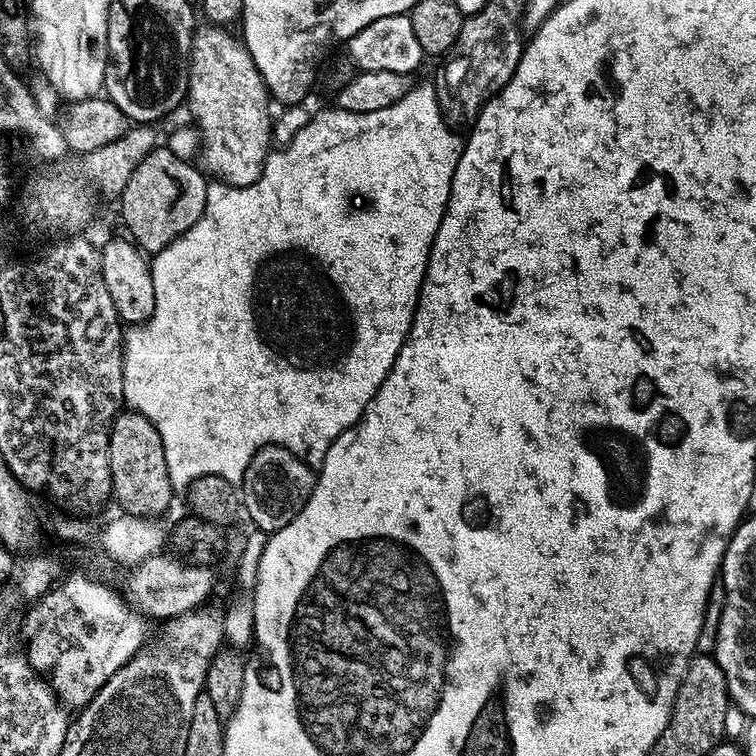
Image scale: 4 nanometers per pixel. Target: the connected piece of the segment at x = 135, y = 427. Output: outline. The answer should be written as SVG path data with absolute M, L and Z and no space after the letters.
M121 410L112 419L112 433L108 435L108 465L112 475L110 492L116 495L121 513L161 517L164 514L162 512L171 506L174 489L166 470L166 450L162 450L162 438L158 438L158 430L154 430L154 426L140 412Z

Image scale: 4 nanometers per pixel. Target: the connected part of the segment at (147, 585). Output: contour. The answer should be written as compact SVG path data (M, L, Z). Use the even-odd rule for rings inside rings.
M166 555L148 557L127 573L129 574L127 599L141 616L151 618L153 621L156 619L167 622L174 616L195 612L203 605L200 603L212 592L211 567L189 564L183 558Z

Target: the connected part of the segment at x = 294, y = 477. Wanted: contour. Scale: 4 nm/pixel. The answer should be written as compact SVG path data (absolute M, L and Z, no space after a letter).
M267 444L246 466L244 481L238 485L242 497L242 512L253 520L255 527L267 534L282 530L306 506L316 485L317 473L313 465L302 462L290 450L277 444Z

